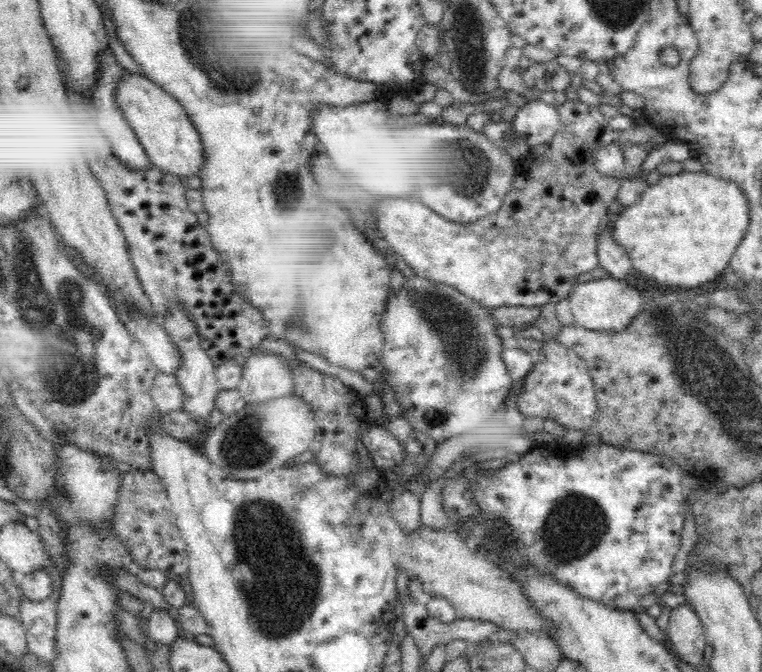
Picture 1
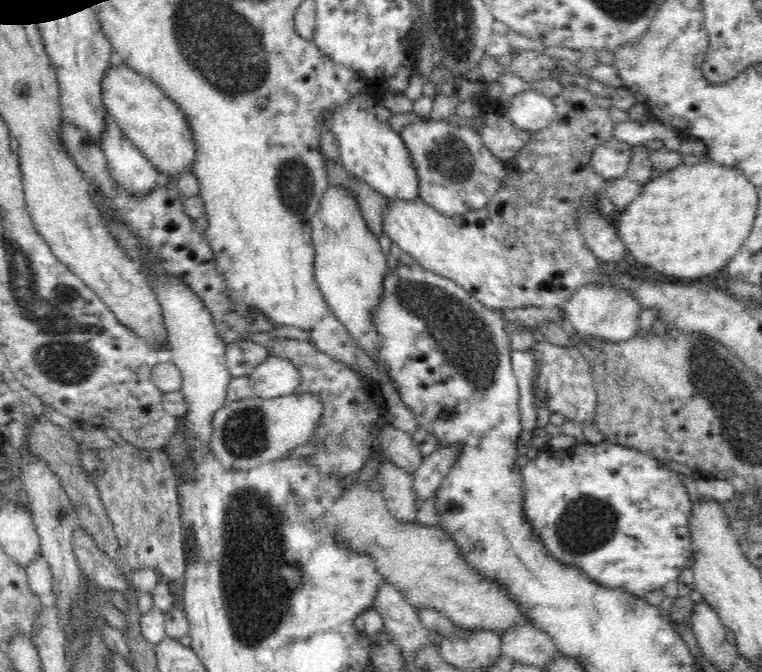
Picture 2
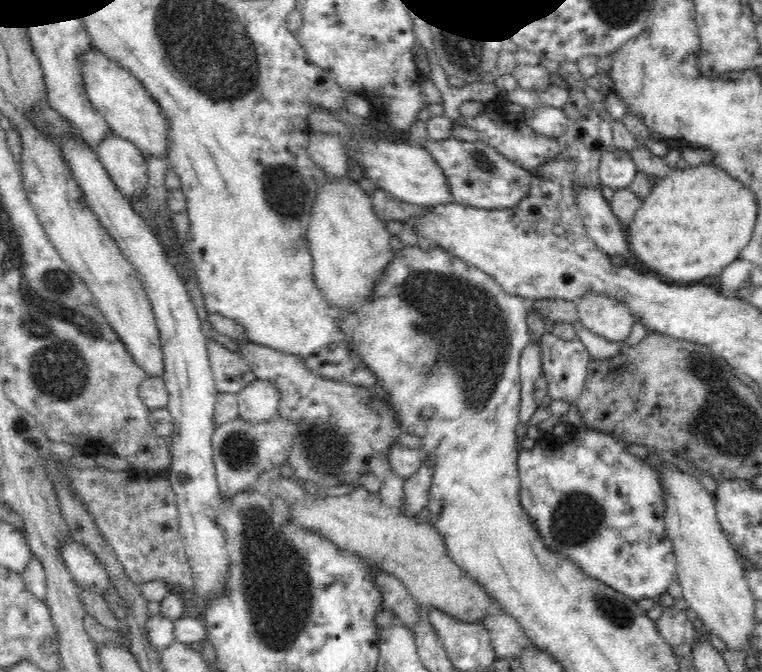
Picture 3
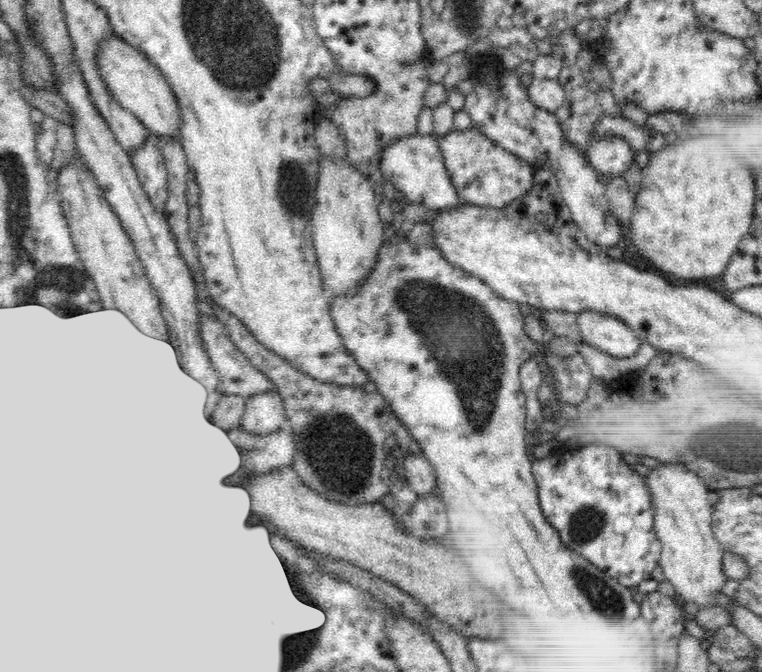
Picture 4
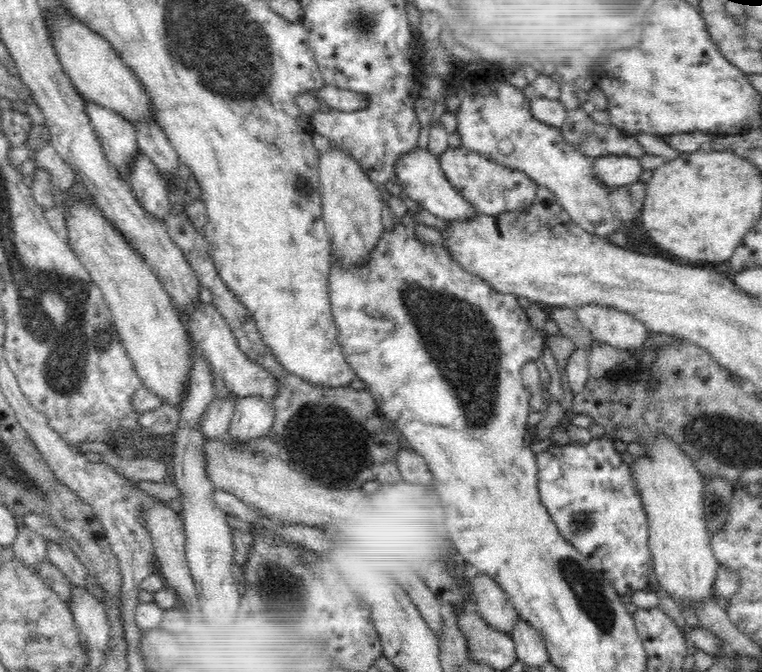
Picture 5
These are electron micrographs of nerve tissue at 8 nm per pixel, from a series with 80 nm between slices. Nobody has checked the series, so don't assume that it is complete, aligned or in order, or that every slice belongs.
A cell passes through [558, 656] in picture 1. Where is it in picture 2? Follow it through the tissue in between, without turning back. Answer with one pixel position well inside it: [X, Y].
[530, 647]

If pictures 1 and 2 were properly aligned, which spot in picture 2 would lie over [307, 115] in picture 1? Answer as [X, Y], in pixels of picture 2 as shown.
[308, 107]

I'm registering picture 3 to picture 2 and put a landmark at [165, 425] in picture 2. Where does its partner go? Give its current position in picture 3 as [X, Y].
[159, 448]

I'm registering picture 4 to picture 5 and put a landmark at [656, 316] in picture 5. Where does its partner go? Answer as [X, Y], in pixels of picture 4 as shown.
[655, 333]

